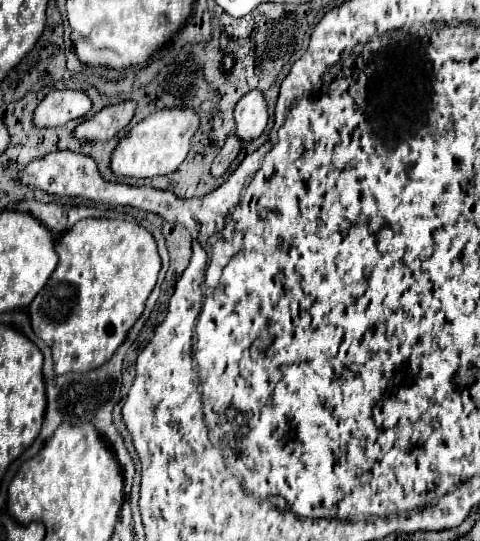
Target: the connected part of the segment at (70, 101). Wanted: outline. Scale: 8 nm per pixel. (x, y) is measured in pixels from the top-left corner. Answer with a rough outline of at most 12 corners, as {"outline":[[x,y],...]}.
{"outline":[[50,91],[34,111],[40,127],[84,117],[84,91]]}

